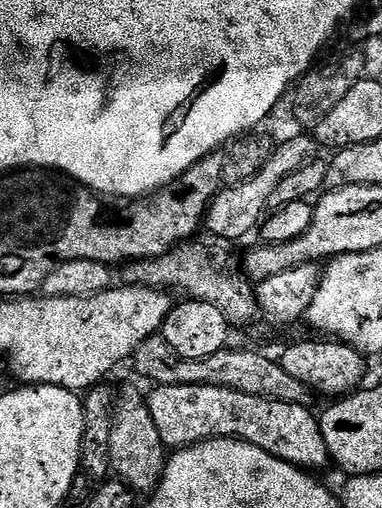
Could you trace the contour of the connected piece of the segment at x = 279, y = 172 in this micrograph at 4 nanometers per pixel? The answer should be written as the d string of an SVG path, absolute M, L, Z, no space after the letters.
M315 136L292 137L289 141L280 141L272 152L270 163L262 167L262 171L254 179L241 185L225 187L220 190L217 197L208 205L208 213L204 216L203 228L213 237L221 237L233 243L239 243L248 232L255 230L261 224L262 218L268 209L268 200L274 187L286 179L286 175L294 175L302 167L317 160L318 146Z

